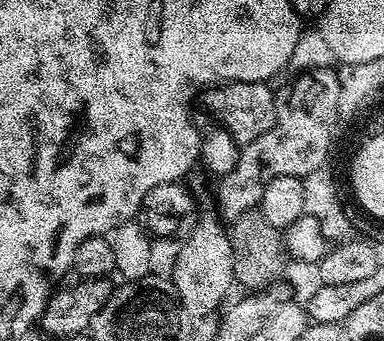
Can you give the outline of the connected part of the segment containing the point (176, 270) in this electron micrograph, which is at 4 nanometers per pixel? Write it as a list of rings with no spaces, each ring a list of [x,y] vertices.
[[[216,215],[213,216],[205,216],[202,220],[200,217],[188,229],[184,237],[185,245],[178,250],[177,261],[173,264],[171,279],[183,302],[183,310],[187,310],[190,318],[214,315],[218,311],[216,308],[220,309],[226,303],[225,295],[228,294],[229,287],[234,287],[235,284],[230,233],[226,225]]]

